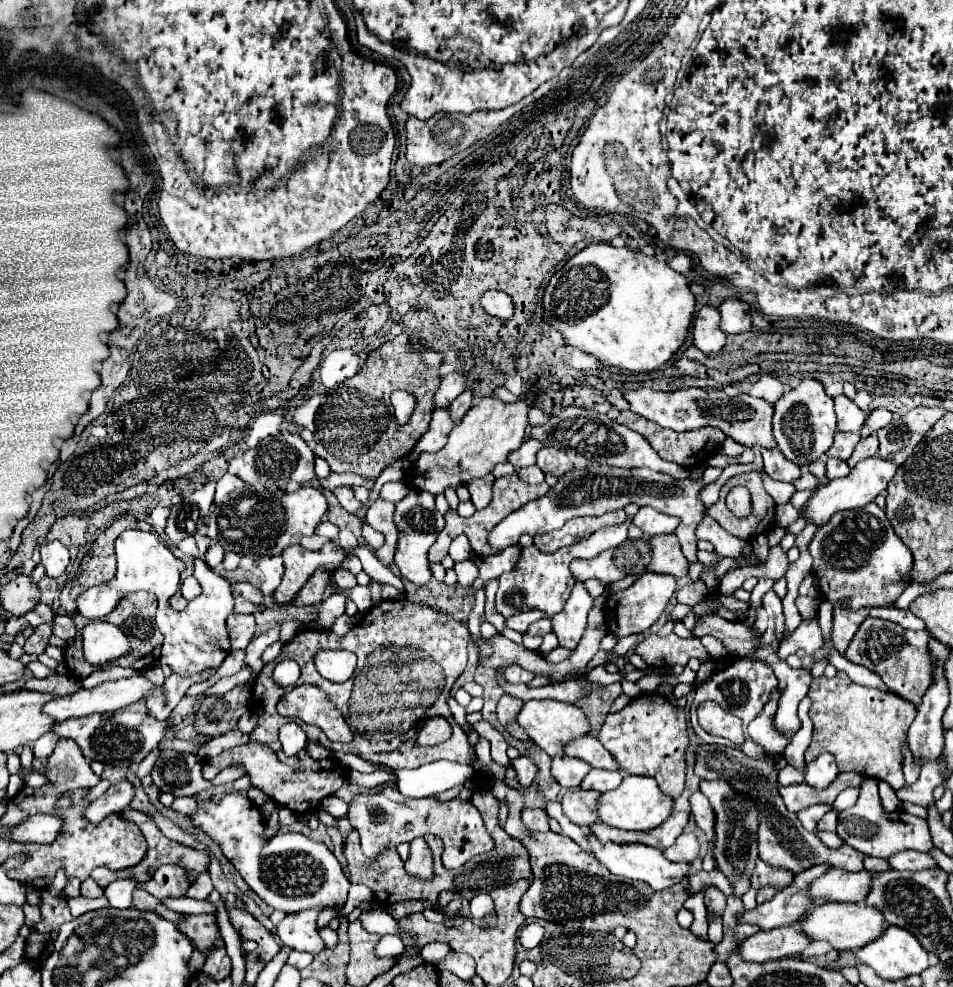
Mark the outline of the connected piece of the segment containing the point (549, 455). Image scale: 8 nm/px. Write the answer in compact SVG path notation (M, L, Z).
M543 447L537 453L537 465L543 473L551 473L555 477L561 477L563 473L567 473L567 469L573 469L573 463L569 461L567 453L553 447Z

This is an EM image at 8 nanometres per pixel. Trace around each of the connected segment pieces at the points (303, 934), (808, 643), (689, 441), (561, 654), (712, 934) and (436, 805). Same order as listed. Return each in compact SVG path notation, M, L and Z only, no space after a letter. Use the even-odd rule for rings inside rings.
M311 907L307 911L289 913L277 925L279 939L295 951L307 951L313 955L321 953L325 949L325 943L317 931L317 915L319 913L321 913L321 907Z
M817 617L813 619L803 619L801 625L795 629L795 633L791 637L787 637L787 641L779 647L779 657L787 659L791 653L797 653L797 649L805 649L807 657L803 659L805 669L811 669L811 653L815 653L815 649L823 647L823 633L819 627Z
M621 411L621 415L619 415L617 421L623 423L623 425L627 425L629 429L641 433L641 435L649 441L649 445L657 451L659 457L663 457L663 459L667 459L667 461L673 461L673 463L677 463L677 465L683 465L683 467L687 467L687 469L693 469L693 467L701 465L703 461L711 459L713 453L717 451L719 443L725 439L725 435L719 433L719 429L715 429L715 427L703 427L703 429L695 429L695 431L677 433L677 431L663 429L663 427L655 425L653 421L647 421L647 419L643 419L643 417L639 417L639 415L633 415L631 411ZM701 451L703 451L703 457L695 457L695 455L699 455Z
M557 647L557 649L553 649L551 653L541 653L541 651L538 650L536 650L536 652L538 652L545 661L551 661L551 663L559 663L559 661L563 661L565 657L571 655L571 649L565 649L565 647Z
M715 917L715 919L709 919L709 939L719 945L721 939L723 939L723 929L721 929L721 919Z
M381 787L379 791L355 795L349 803L347 819L351 827L359 831L361 851L371 861L401 843L411 843L413 839L423 837L425 833L435 833L443 839L443 865L447 869L457 869L473 855L493 849L493 839L487 833L479 811L471 805L471 801L461 797L449 801L439 801L437 797L411 799L401 795L397 787Z

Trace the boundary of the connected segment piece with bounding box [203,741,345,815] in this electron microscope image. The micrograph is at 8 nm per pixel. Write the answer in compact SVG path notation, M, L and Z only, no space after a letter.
M249 741L247 745L233 747L231 751L223 751L223 753L217 755L217 757L205 759L205 761L203 761L203 777L205 777L205 779L213 779L213 777L215 777L219 771L223 771L225 767L235 765L235 763L243 763L247 775L249 775L251 781L253 781L253 785L259 787L265 795L269 795L271 799L275 799L279 805L291 809L293 813L299 813L299 815L301 815L301 813L311 813L311 811L319 809L323 797L335 795L335 791L343 785L345 771L343 771L343 767L341 767L335 759L326 758L316 760L312 758L306 748L301 750L297 754L297 757L300 761L299 766L289 767L289 765L285 765L285 763L281 763L281 761L277 759L275 751L273 751L269 745Z

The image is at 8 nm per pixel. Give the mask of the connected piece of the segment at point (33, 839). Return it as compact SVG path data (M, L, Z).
M37 813L25 817L19 825L11 827L5 835L7 841L15 843L39 843L39 845L51 845L63 831L63 819L49 813Z

